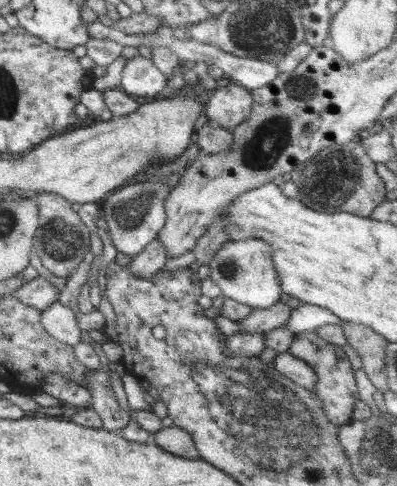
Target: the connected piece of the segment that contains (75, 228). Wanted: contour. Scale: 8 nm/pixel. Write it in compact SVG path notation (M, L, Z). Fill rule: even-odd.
M39 192L34 200L39 202L42 221L42 227L38 229L35 240L34 253L40 257L42 265L52 274L69 278L91 253L91 229L73 209L73 202L63 197L63 194Z

